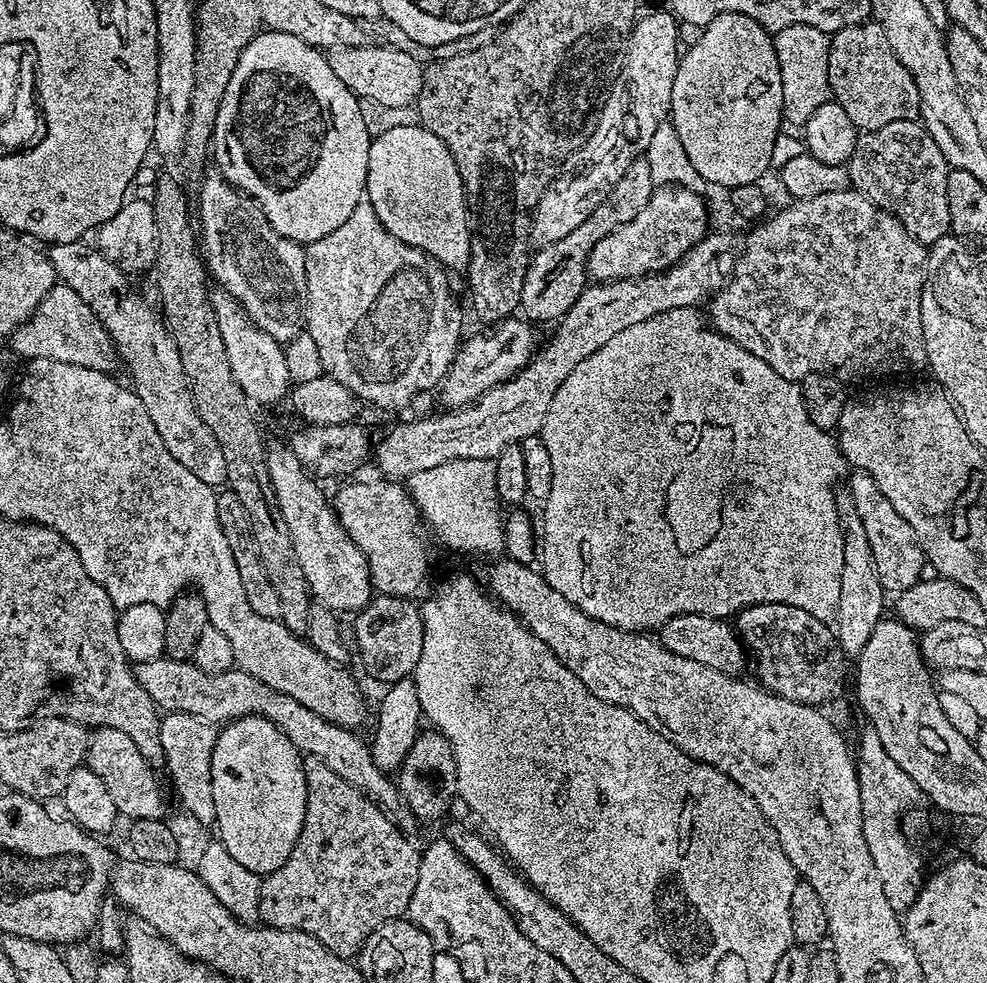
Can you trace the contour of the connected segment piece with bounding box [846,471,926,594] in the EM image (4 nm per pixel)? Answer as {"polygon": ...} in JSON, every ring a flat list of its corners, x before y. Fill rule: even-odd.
{"polygon":[[853,471,847,477,847,495,852,497,854,510,858,510,858,518,862,518,862,530,866,530,866,538,870,542,870,554,874,554,874,570,878,570,878,582,882,582,885,593,899,594,910,590,925,575,926,561,920,543,916,540,914,530,910,530,910,522,894,510,886,494,878,487,878,482,870,478,868,472]]}

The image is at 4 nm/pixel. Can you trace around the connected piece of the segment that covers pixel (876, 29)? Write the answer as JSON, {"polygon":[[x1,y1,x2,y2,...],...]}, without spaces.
{"polygon":[[878,23,846,26,831,37,828,45,828,77,832,87,831,99,840,104,842,110,846,110,850,122,854,122,861,133,878,131,880,127,902,119,915,120,920,115,918,86,914,86,914,78,910,78,910,70,898,62,898,54,890,50,890,42,886,42,886,34,882,34,882,26]]}

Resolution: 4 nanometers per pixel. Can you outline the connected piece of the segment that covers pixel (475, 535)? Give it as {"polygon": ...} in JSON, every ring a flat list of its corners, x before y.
{"polygon":[[455,460,442,462,434,470,416,472,406,481,421,521,442,547,452,552,473,552,476,556,495,557,505,551,502,505,496,499,494,486,495,469,491,460]]}

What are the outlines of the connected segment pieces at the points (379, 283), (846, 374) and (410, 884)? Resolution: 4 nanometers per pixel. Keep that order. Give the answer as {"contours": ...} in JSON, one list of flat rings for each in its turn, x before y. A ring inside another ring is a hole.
{"contours":[[[367,202,354,206,354,214,350,214,350,218,346,218,346,222,342,222,342,226,338,226,338,230,330,230,330,234,326,234,326,238,318,238,304,248,306,286,304,287,303,327,306,329,306,334,310,338,314,338,314,346,318,346,318,358,323,375,328,376,331,380,337,380,339,384,349,388,356,399,365,405,373,404,376,408,404,408,419,392,428,392,432,387,433,391,443,381,448,367,454,362,456,352,462,343,460,308,456,305,455,298,448,293,447,286,444,285,443,274,445,275,445,273,436,266,428,268,428,264,430,265,430,260,425,253,402,243,381,226,372,205]],[[847,190,838,193,821,194,818,197,796,200,780,213,769,215,748,236,744,253,732,268,732,277,707,301,711,327,726,338,738,342,742,350,750,350,754,358,762,358,774,374,793,382,805,380,810,374,826,374,838,378,844,385,860,384,863,380,888,380,891,376,908,376,923,369,928,363,924,339,922,338,922,286,928,266,929,249,920,244,903,228,902,222,874,204,862,193]],[[304,756,303,762,306,778,304,825,294,850,290,850,290,858,286,858,278,870,263,877,258,916,267,927,305,932,318,938,326,950,352,958,364,947,364,939,378,930,378,926,399,920,407,913,414,886,418,886,420,852,387,812,366,799,363,792,350,786,350,782,342,782,326,762,313,756]]]}

